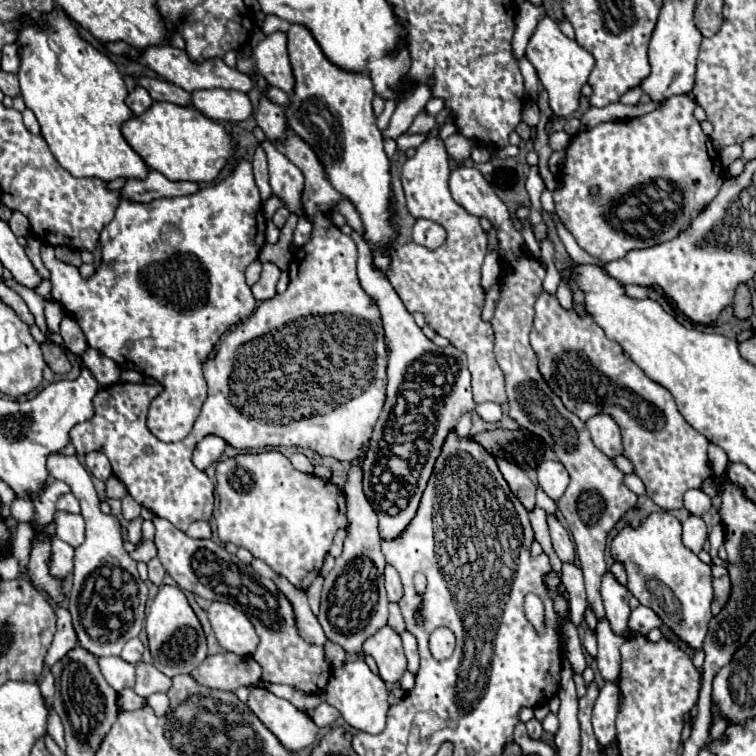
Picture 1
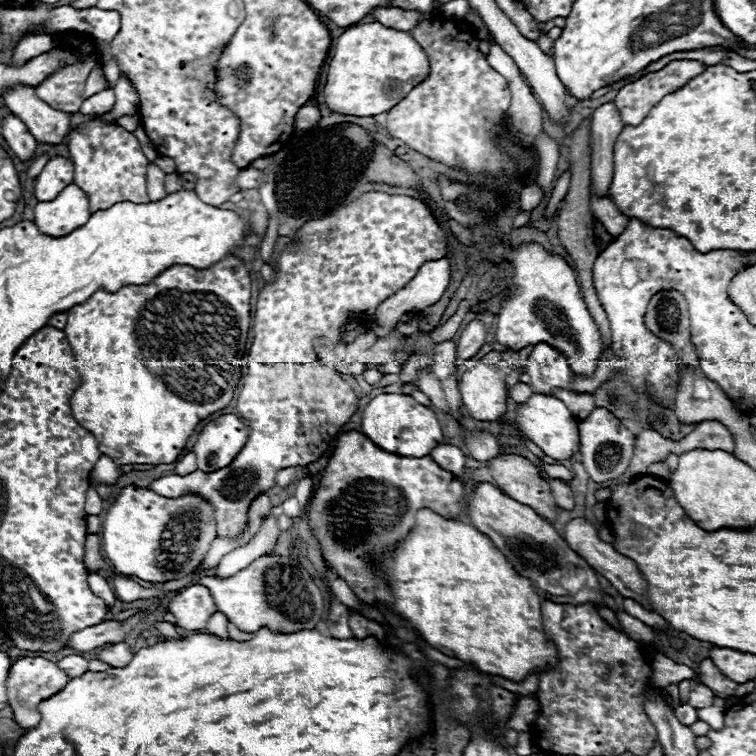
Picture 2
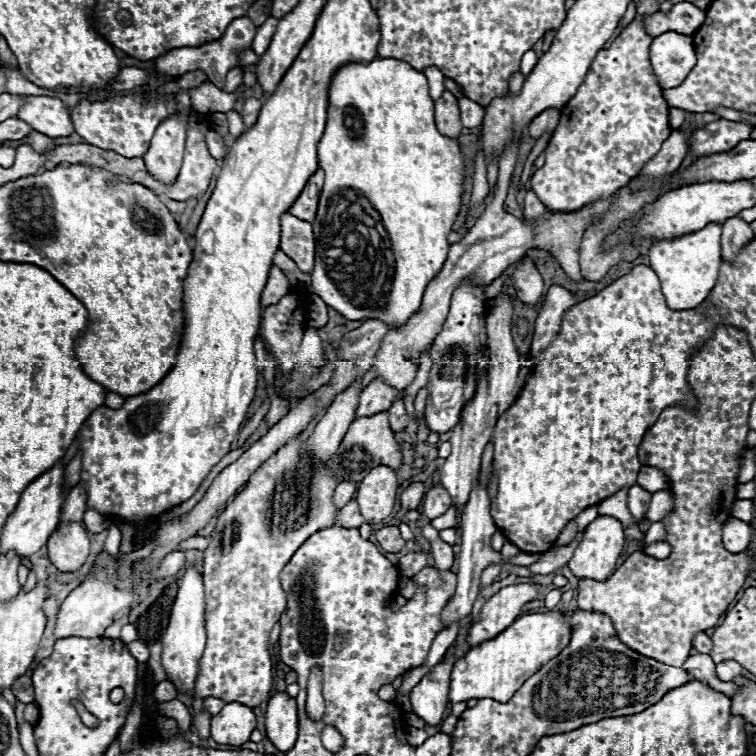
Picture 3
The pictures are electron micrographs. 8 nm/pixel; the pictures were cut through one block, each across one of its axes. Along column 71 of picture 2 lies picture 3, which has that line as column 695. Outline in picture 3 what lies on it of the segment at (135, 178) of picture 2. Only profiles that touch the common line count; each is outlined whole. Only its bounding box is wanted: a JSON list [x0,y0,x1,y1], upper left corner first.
[690,120,752,158]

